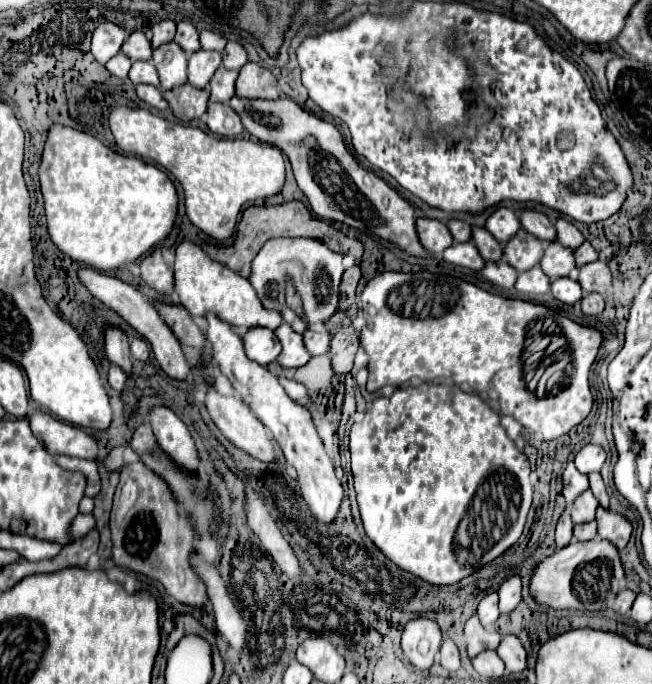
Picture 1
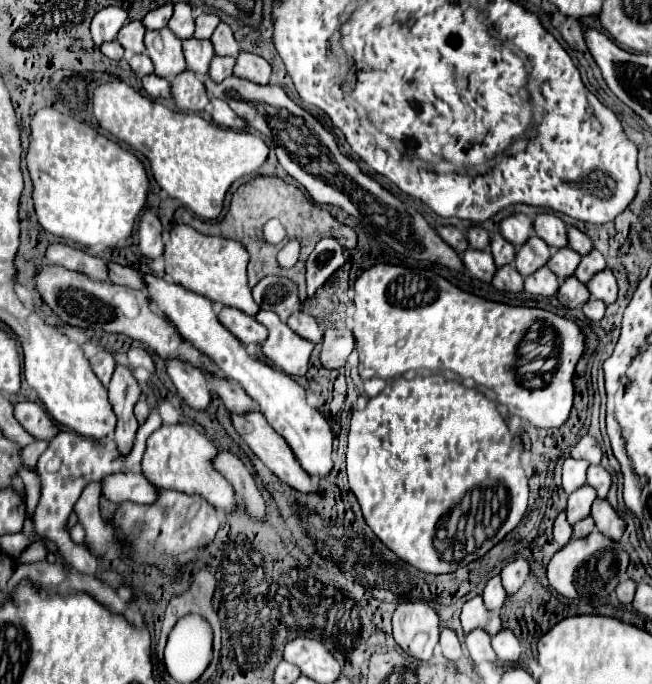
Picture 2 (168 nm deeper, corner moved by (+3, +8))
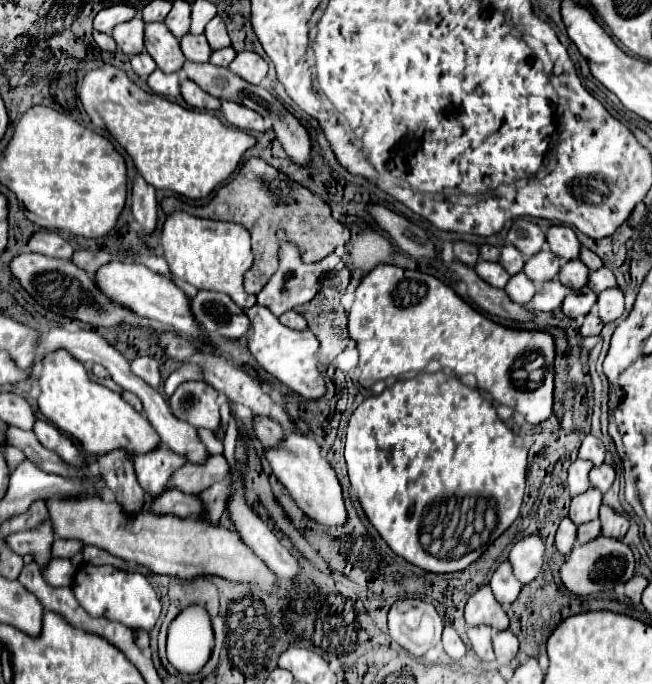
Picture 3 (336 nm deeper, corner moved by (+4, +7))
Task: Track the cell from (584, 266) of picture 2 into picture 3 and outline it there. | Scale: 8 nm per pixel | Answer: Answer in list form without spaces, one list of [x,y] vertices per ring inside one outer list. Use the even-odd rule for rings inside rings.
[[[602,266],[600,270],[590,272],[590,276],[588,276],[588,288],[590,290],[594,290],[598,294],[604,288],[610,288],[610,286],[616,286],[616,278],[614,278],[612,270],[608,270],[606,266]]]

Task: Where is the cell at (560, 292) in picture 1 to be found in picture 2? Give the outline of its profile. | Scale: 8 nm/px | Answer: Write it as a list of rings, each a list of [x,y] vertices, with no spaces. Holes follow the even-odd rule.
[[[577,277],[565,279],[565,283],[559,287],[559,301],[567,309],[575,309],[575,307],[585,305],[589,301],[589,297],[591,297],[589,289],[581,281],[577,281]]]

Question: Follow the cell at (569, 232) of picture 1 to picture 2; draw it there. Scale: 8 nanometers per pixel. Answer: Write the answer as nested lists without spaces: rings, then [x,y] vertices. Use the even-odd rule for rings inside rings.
[[[571,227],[569,229],[569,247],[573,251],[577,251],[581,257],[583,255],[589,255],[593,251],[593,243],[589,241],[589,237],[585,237],[585,233],[581,233],[579,229]]]

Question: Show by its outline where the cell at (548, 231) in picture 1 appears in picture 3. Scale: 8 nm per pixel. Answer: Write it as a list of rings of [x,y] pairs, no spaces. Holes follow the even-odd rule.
[[[550,226],[546,232],[546,242],[550,250],[562,260],[572,260],[580,254],[580,242],[574,230],[568,226]]]

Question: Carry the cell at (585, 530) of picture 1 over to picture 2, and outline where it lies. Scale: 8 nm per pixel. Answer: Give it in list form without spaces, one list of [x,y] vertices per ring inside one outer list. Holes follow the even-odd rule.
[[[585,517],[573,525],[573,535],[575,537],[587,537],[595,529],[595,523],[591,517]]]

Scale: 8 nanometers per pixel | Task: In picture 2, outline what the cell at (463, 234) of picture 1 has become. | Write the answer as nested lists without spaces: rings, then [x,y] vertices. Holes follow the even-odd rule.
[[[471,227],[467,239],[469,239],[471,249],[487,249],[489,247],[489,235],[481,227]]]

